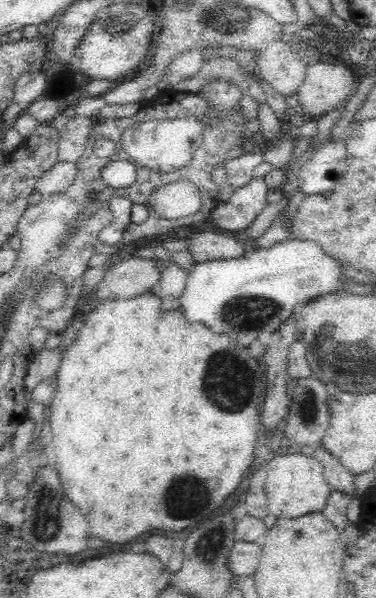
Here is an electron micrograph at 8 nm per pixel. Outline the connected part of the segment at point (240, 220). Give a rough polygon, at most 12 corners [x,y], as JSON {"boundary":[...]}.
{"boundary":[[253,177],[208,215],[214,231],[245,231],[267,203]]}

